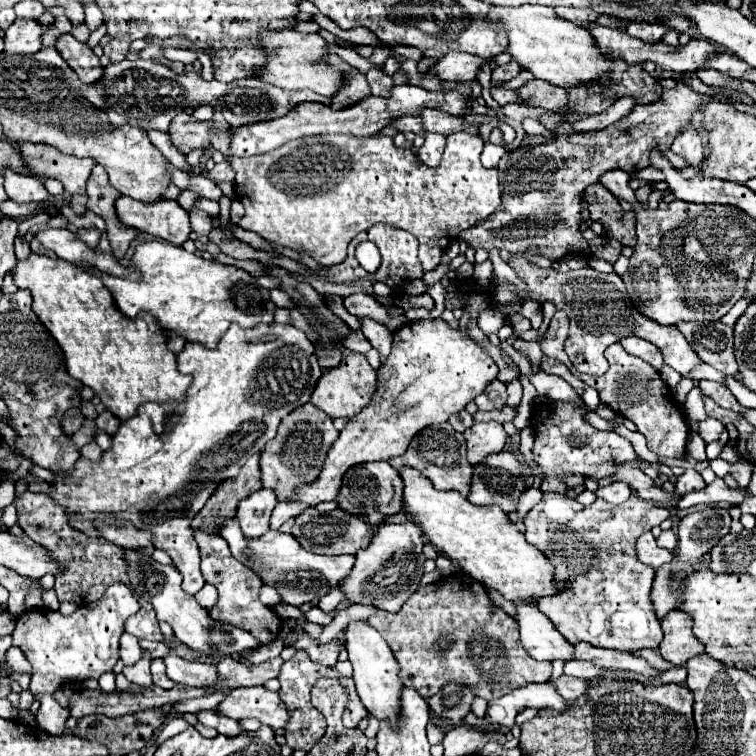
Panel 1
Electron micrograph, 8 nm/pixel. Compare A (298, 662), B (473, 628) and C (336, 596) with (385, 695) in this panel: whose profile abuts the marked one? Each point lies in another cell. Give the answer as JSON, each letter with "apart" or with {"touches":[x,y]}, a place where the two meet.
{"A":{"touches":[355,684]},"B":{"touches":[389,649]},"C":"apart"}

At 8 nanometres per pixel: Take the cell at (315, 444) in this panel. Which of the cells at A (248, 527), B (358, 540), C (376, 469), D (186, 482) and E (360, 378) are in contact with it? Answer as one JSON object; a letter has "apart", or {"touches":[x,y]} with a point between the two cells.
{"A":{"touches":[272,492]},"B":"apart","C":"apart","D":{"touches":[279,424]},"E":{"touches":[321,409]}}

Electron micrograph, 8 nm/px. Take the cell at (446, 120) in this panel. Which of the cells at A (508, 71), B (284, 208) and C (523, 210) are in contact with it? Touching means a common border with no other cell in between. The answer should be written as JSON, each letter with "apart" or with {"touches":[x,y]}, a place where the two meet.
{"A":"apart","B":{"touches":[454,133]},"C":"apart"}

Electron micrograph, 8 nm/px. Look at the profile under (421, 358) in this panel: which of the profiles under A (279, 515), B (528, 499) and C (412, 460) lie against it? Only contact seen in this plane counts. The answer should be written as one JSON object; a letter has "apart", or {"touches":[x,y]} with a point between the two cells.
{"A":{"touches":[301,502]},"B":"apart","C":{"touches":[414,436]}}

